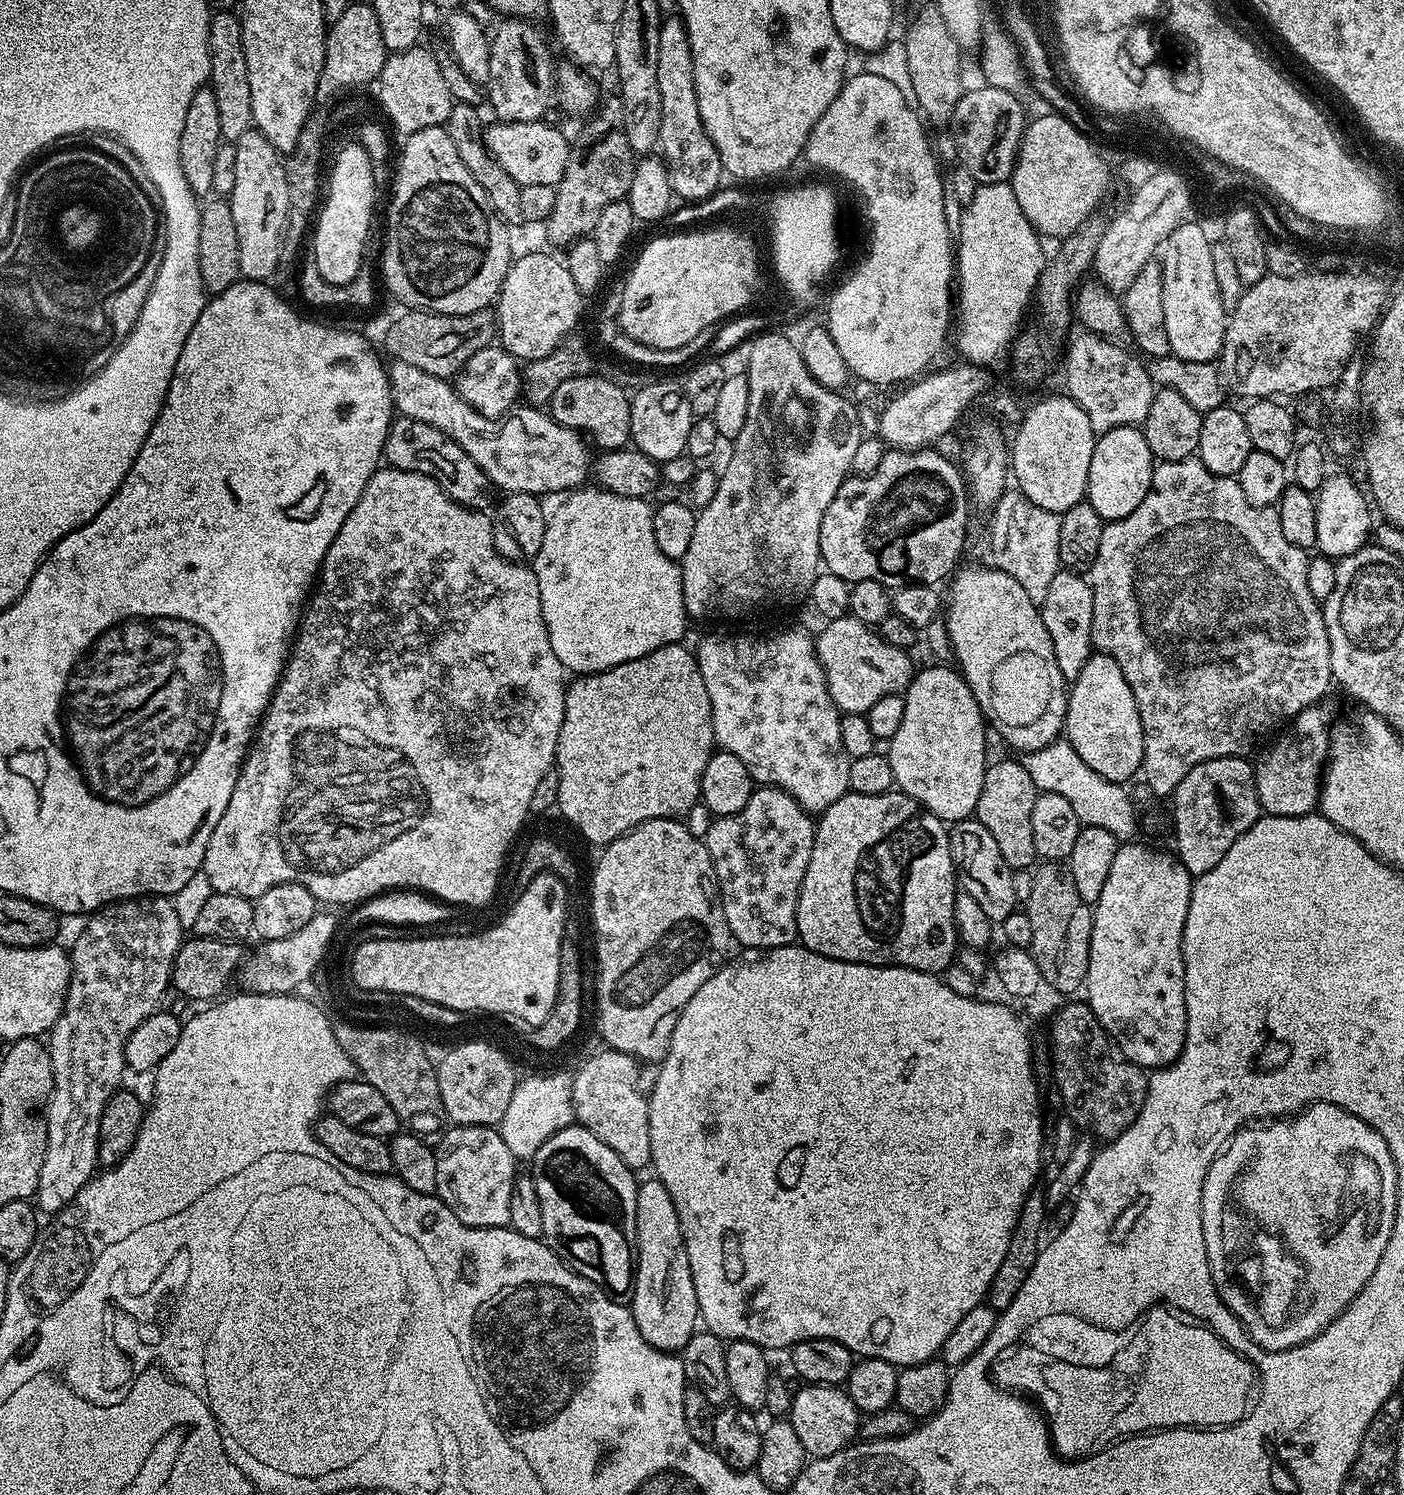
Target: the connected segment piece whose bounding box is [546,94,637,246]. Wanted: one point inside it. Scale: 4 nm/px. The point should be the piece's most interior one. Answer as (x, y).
(600, 168)

